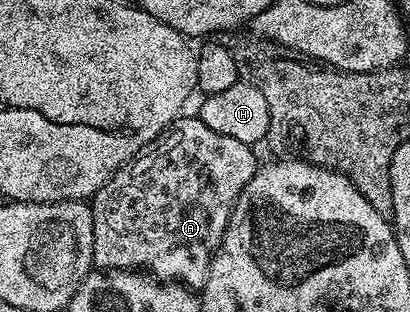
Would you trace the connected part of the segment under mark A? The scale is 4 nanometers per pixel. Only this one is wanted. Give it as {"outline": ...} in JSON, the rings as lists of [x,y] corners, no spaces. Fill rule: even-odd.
{"outline":[[[179,117],[158,136],[156,142],[149,149],[134,156],[125,167],[111,177],[104,186],[94,194],[90,203],[92,213],[92,237],[94,238],[94,267],[98,269],[141,269],[159,281],[173,281],[191,289],[201,288],[206,281],[206,274],[210,268],[210,261],[215,251],[222,244],[230,214],[237,201],[239,193],[248,181],[258,172],[260,159],[254,156],[255,148],[244,141],[236,141],[236,137],[228,137],[224,133],[216,133],[216,129],[208,129],[204,121],[197,117]]]}

